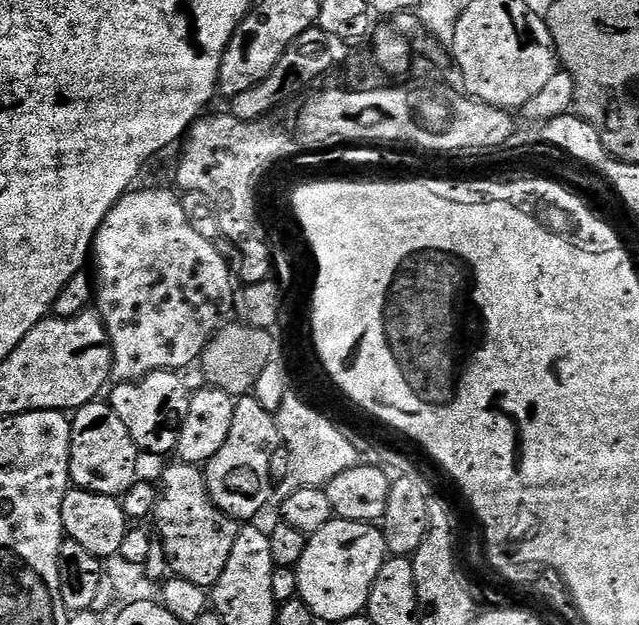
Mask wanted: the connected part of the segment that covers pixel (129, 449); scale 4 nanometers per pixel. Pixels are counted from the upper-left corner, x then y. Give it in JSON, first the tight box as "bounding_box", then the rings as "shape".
{"bounding_box":[68,399,138,499],"shape":[[[100,399],[91,401],[86,407],[75,410],[71,418],[72,438],[68,475],[71,484],[77,489],[120,499],[138,480],[138,450],[134,439],[130,439],[130,431],[126,431],[126,426],[122,419],[118,419],[111,404],[104,402],[103,405],[102,402]]]}

